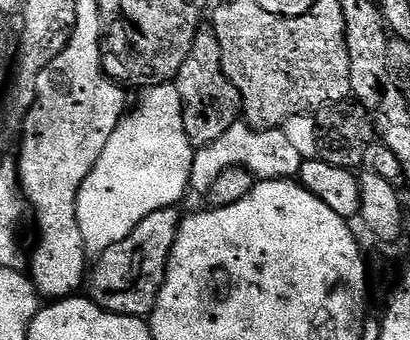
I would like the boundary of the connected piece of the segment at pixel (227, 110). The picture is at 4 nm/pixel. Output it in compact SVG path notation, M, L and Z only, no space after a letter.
M203 27L198 30L196 39L192 39L192 51L180 67L176 84L182 100L184 131L190 136L190 143L195 147L211 145L234 125L239 124L243 116L242 97L238 88L224 75L220 63L220 39L216 39L213 28Z

